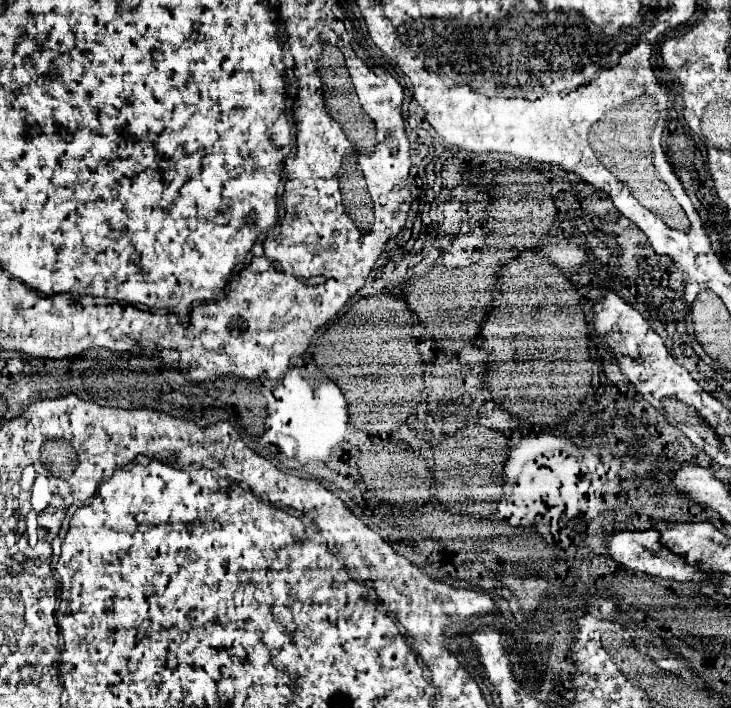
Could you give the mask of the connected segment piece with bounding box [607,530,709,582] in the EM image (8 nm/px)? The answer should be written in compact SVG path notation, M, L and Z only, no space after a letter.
M613 530L609 536L607 536L607 552L609 556L631 568L631 570L639 570L639 572L647 572L651 576L661 576L661 578L669 578L669 580L677 580L677 582L685 582L685 580L693 580L693 582L699 582L699 580L707 580L709 578L709 572L703 572L695 566L689 566L683 556L675 556L669 548L665 548L663 544L659 544L659 534L653 530L645 530L645 532L627 532L627 530Z

